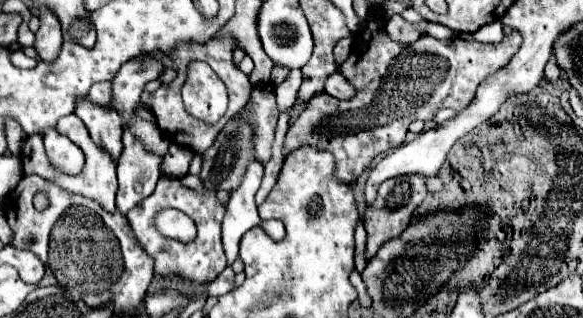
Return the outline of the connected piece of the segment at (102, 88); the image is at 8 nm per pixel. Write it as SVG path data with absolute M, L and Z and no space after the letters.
M105 81L105 83L95 83L95 85L91 87L91 91L89 91L89 97L91 97L95 103L99 103L99 105L109 105L109 101L113 101L113 99L111 99L109 83L107 83L107 81Z

